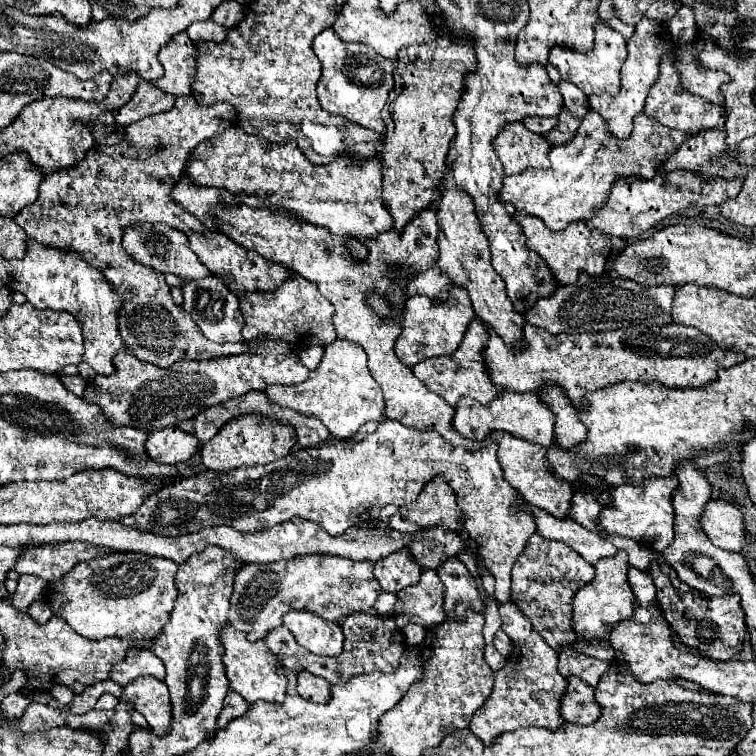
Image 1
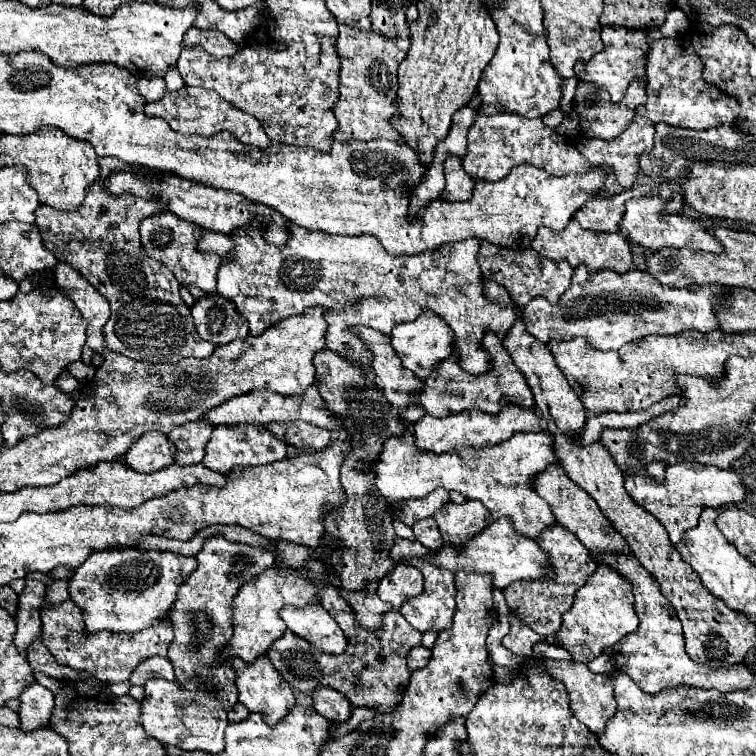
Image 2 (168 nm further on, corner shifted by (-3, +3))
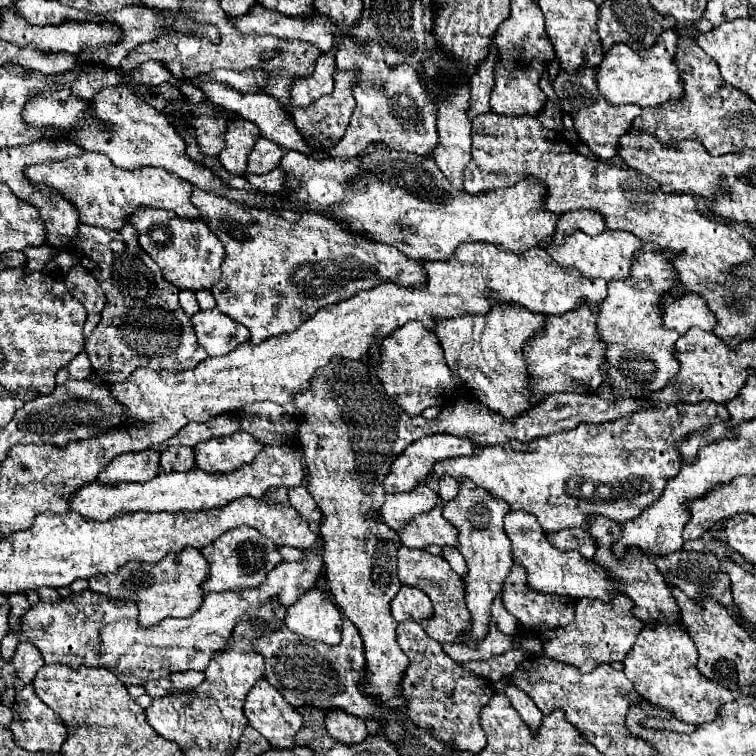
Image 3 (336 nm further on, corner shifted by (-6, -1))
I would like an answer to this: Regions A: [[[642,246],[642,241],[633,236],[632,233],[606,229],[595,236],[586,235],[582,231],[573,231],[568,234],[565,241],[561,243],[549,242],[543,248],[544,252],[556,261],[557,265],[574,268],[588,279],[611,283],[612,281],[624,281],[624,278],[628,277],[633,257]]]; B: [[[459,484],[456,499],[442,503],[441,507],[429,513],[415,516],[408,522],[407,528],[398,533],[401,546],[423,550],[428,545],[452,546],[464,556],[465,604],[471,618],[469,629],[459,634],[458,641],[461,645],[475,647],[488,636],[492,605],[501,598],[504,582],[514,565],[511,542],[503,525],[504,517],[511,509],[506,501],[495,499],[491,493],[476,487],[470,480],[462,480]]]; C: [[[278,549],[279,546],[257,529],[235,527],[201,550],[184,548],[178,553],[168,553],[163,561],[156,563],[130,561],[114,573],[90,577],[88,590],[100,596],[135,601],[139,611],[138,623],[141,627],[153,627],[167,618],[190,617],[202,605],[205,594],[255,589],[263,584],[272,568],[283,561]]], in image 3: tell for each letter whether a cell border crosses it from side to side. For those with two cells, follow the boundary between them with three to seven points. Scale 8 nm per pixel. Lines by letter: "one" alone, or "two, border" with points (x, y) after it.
A: one
B: two, border (440, 507), (440, 513), (456, 529), (455, 546)
C: two, border (201, 550), (201, 554), (209, 566), (207, 577), (200, 585), (201, 591), (204, 594)

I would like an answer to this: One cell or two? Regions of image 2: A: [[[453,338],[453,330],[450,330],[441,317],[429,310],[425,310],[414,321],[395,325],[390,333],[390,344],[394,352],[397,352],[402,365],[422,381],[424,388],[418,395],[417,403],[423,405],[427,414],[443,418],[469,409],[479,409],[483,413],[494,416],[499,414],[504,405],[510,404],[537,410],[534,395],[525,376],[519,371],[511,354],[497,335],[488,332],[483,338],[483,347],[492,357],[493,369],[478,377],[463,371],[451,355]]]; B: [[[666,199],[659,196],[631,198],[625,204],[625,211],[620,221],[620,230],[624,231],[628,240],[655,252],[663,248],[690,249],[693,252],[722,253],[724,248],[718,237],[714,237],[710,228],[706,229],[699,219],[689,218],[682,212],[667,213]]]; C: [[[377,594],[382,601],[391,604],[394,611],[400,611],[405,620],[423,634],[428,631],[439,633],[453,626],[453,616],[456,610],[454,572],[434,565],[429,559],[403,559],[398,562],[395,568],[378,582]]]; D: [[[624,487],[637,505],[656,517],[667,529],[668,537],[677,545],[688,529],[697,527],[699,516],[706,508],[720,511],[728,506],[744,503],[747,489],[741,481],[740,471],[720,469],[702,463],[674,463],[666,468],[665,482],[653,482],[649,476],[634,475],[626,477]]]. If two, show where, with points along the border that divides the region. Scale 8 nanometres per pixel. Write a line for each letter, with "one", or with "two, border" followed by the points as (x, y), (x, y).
A: two, border (451, 355), (424, 381), (424, 384)
B: one
C: two, border (400, 561), (414, 564), (423, 578), (422, 593), (410, 598), (400, 610)
D: one

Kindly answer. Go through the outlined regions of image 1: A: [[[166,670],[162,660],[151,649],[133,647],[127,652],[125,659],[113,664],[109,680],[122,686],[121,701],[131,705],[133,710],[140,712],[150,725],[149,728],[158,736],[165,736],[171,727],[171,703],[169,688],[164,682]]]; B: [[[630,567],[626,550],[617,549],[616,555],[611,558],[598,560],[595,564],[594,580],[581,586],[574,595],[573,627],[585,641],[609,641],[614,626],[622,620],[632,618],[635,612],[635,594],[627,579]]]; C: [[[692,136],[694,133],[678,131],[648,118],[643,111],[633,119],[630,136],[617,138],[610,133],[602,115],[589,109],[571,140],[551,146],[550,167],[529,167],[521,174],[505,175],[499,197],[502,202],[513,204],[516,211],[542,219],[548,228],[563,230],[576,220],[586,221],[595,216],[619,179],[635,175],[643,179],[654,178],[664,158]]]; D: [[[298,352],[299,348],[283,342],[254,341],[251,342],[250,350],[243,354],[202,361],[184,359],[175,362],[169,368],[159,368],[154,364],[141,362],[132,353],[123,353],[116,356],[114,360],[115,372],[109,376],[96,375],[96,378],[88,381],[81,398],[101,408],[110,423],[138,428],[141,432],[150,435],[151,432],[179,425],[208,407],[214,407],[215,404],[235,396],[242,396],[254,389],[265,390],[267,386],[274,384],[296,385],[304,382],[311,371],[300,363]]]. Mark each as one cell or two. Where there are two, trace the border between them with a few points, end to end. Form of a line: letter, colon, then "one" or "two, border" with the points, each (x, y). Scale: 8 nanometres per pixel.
A: two, border (163, 681), (146, 674), (139, 675), (122, 686)
B: one
C: one
D: one

